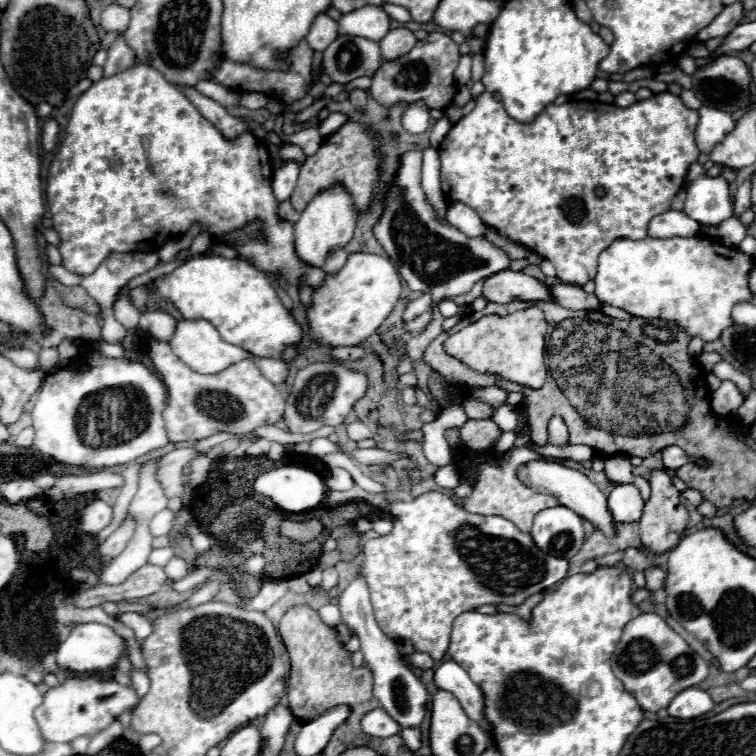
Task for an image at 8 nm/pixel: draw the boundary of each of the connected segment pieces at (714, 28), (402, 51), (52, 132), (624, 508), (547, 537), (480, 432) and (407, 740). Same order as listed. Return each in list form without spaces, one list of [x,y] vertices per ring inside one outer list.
[[[732,3],[728,7],[724,7],[724,11],[708,25],[704,27],[696,39],[700,41],[708,41],[710,37],[726,37],[744,17],[744,3]]]
[[[398,27],[392,29],[382,41],[380,41],[380,51],[382,51],[382,59],[386,61],[394,61],[400,55],[406,55],[412,47],[416,45],[416,37],[410,29],[406,27]]]
[[[46,119],[42,125],[42,149],[52,151],[58,143],[58,123],[54,119]]]
[[[632,483],[616,485],[608,497],[608,509],[612,511],[616,521],[634,523],[642,517],[644,501],[640,497],[640,489]]]
[[[558,505],[534,517],[530,535],[544,553],[572,559],[584,545],[584,521],[568,507]]]
[[[470,419],[460,429],[460,443],[472,451],[488,451],[500,437],[502,429],[494,427],[492,419]]]
[[[404,727],[400,731],[400,737],[408,749],[416,751],[420,747],[420,729],[418,727]]]

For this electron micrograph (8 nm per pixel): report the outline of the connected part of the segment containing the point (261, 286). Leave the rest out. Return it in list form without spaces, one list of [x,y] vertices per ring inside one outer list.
[[[214,255],[186,259],[170,275],[158,279],[158,289],[152,295],[148,295],[144,287],[136,287],[130,291],[130,297],[140,311],[158,309],[162,299],[170,299],[182,317],[208,319],[224,341],[250,351],[254,357],[284,359],[284,349],[302,341],[300,323],[282,305],[266,275],[240,259],[224,259]]]

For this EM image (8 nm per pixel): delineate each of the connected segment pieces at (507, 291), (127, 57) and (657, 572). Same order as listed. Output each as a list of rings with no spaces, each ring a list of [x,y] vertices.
[[[498,271],[490,275],[484,283],[484,297],[494,303],[510,303],[510,301],[552,301],[548,295],[548,285],[530,277],[522,271]]]
[[[118,35],[116,41],[108,49],[108,61],[104,65],[104,77],[110,77],[114,73],[128,69],[134,63],[134,59],[136,59],[136,53],[132,51],[132,47],[128,47],[126,39],[122,35]]]
[[[650,567],[650,569],[644,569],[644,577],[646,577],[646,589],[654,591],[654,589],[660,589],[664,585],[666,571],[660,567]]]

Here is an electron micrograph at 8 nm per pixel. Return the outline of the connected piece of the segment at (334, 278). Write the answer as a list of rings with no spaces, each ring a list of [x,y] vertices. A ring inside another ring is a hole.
[[[354,253],[348,257],[338,275],[326,275],[322,287],[312,293],[312,309],[308,311],[310,331],[314,341],[338,345],[358,345],[370,337],[394,309],[402,291],[400,275],[386,255]]]

